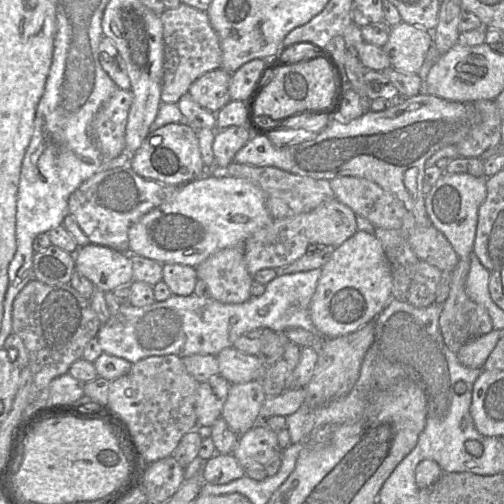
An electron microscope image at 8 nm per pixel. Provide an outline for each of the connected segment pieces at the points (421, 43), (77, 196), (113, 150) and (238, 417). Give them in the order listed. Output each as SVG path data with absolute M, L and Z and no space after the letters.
M402 21L391 27L388 41L382 49L389 57L391 67L403 73L418 74L432 45L432 41L432 31Z
M130 166L109 170L99 170L84 181L69 197L68 208L90 243L110 247L116 251L130 254L128 231L144 214L170 200L179 186L167 185L148 180L136 174Z
M118 88L101 106L91 122L91 141L101 152L102 162L125 150L128 114L133 102L130 90Z
M261 380L232 384L221 416L240 436L259 423L259 412L266 397Z

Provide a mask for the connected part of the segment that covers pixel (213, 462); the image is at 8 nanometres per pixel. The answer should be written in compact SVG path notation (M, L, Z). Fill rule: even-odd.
M216 454L202 465L203 483L227 484L246 475L233 454Z

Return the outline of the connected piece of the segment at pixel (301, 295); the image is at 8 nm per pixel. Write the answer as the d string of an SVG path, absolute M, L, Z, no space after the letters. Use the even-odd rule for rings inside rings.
M321 268L278 275L265 285L265 292L261 296L251 296L247 301L239 304L221 303L210 296L171 294L164 301L155 301L143 307L134 307L130 304L121 305L118 313L112 315L105 324L101 325L97 339L104 353L121 357L132 364L149 356L172 354L183 358L192 354L217 355L223 349L232 347L242 334L258 328L269 328L275 332L284 333L289 328L299 327L324 340L310 318L310 302L320 276Z

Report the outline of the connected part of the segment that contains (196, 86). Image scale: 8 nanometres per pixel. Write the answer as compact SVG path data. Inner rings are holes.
M222 68L207 72L195 80L188 91L202 108L217 113L228 102L231 75Z

